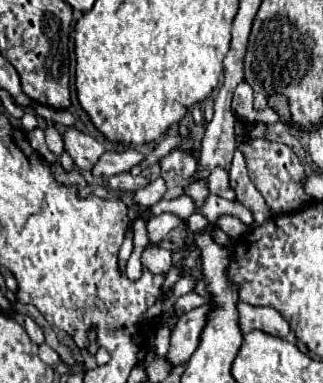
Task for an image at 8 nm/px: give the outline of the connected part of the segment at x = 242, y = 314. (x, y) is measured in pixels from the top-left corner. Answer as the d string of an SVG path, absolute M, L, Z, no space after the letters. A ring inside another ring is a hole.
M238 302L236 310L238 310L238 324L242 334L250 330L262 330L266 334L286 338L290 332L288 320L272 306L252 306L246 302Z

